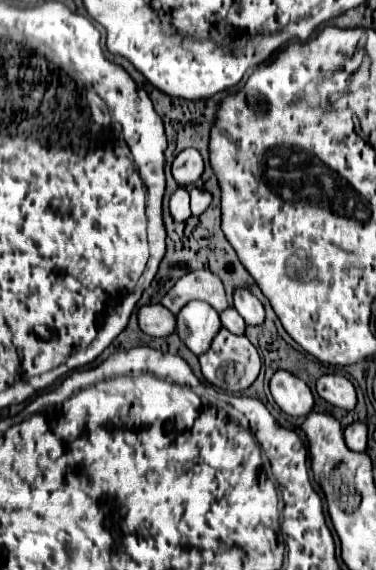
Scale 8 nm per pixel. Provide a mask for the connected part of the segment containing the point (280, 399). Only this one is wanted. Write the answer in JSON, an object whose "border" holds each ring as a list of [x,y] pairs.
{"border":[[[278,370],[272,376],[270,392],[278,408],[290,416],[306,416],[314,406],[314,398],[306,382],[286,370]]]}

